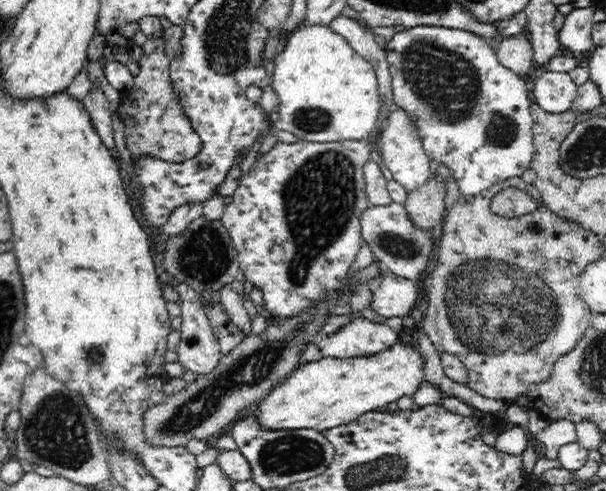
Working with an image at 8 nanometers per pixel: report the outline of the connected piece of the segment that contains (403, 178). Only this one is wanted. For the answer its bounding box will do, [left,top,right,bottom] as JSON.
[378,108,430,193]

